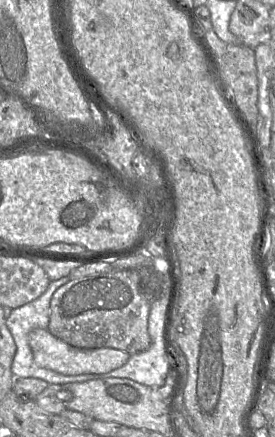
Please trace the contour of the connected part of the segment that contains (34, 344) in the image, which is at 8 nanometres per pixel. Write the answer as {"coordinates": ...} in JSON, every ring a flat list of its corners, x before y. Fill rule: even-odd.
{"coordinates":[[37,328,29,334,29,344,35,363,63,375,103,374,122,367,130,355,121,350,112,348,76,348,60,340,48,329]]}

